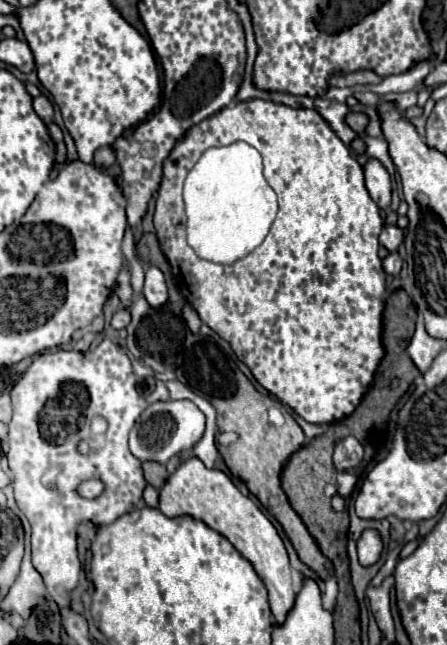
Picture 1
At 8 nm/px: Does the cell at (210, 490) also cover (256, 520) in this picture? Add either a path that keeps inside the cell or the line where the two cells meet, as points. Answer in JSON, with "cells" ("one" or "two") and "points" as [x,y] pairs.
{"cells":"one","points":[[228,511]]}

